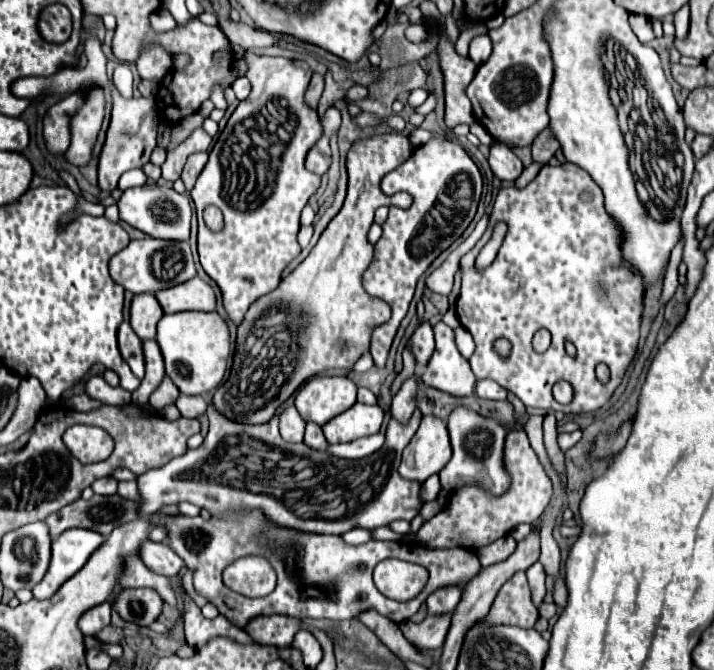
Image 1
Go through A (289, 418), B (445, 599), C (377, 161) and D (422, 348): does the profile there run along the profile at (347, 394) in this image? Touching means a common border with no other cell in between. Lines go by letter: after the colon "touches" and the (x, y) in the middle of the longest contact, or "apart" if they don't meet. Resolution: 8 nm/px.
A: touches (297, 411)
B: apart
C: touches (306, 380)
D: apart

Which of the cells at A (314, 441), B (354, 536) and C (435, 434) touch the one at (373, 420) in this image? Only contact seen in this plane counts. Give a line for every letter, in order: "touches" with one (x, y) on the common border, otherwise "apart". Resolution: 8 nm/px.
A: touches (324, 436)
B: apart
C: apart

